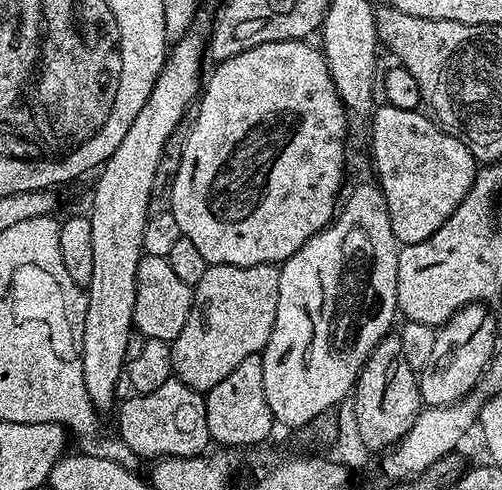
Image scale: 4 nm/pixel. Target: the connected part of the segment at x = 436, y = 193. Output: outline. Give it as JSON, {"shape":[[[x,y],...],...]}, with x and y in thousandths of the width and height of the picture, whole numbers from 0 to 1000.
{"shape":[[[771,210],[759,216],[739,233],[747,367],[765,396],[777,463],[791,494],[799,502],[841,496],[841,488],[857,488],[857,480],[888,455],[912,414],[928,406],[952,351],[952,331],[928,292],[884,269],[851,229],[801,227],[801,218]]]}

